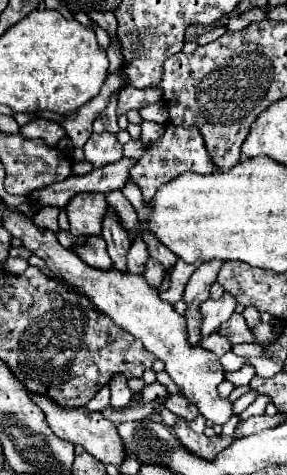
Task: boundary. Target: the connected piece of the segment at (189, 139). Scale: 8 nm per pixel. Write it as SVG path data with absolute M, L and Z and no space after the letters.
M167 126L165 134L157 142L147 146L145 154L131 168L131 180L141 188L145 202L151 202L159 186L171 182L173 178L177 178L181 172L187 172L187 170L197 174L209 174L209 172L215 172L217 166L213 166L213 160L209 158L209 152L205 150L205 142L197 128Z

